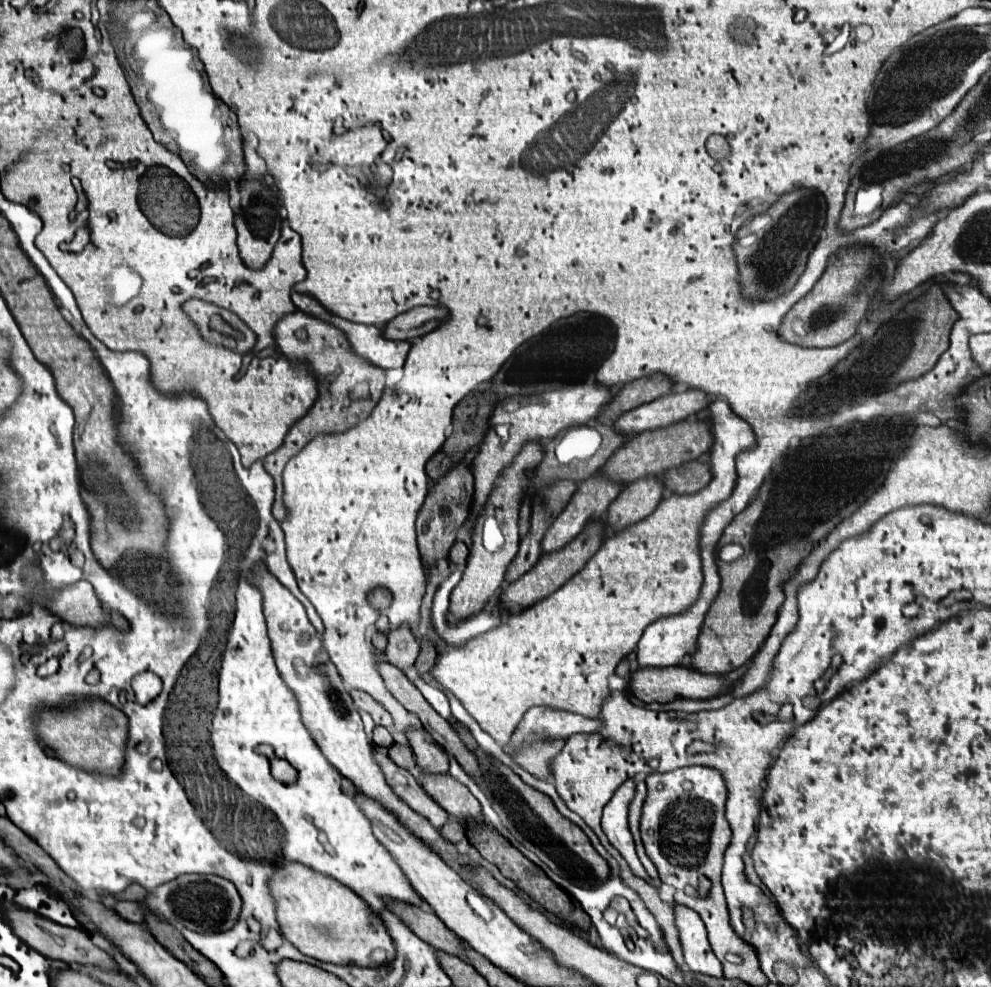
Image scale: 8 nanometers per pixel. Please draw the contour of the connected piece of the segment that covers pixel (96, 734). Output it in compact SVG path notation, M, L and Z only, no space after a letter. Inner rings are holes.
M98 698L90 702L82 702L68 712L44 714L38 724L40 740L46 746L50 746L62 762L76 766L76 768L84 768L88 772L102 772L102 774L112 774L112 776L120 772L122 762L124 762L126 730L128 730L126 716ZM106 718L112 718L116 726L106 728L104 726Z

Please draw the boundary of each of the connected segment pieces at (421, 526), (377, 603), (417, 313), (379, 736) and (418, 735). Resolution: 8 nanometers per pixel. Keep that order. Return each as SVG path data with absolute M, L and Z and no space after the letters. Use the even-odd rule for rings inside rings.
M458 464L450 474L442 476L426 496L426 502L418 514L416 520L416 532L418 532L418 550L422 556L424 570L428 572L438 560L448 556L448 550L456 542L456 534L460 526L466 522L470 514L470 502L472 502L472 492L474 492L474 478L472 472L466 464Z
M376 588L376 590L372 590L368 598L370 598L372 606L374 606L376 610L380 610L380 612L386 612L386 608L388 608L388 606L390 606L390 602L392 602L390 592L388 592L388 590L382 590L382 588L380 588L380 590L378 590L378 588Z
M420 306L398 314L392 322L382 328L382 336L388 340L414 340L418 336L434 330L442 320L446 320L448 312L442 306Z
M376 726L376 728L374 728L374 744L376 744L376 746L384 746L384 748L388 748L388 746L394 744L390 732L388 732L384 726Z
M408 728L406 738L416 756L418 766L424 772L448 774L448 754L442 750L442 746L438 746L438 742L428 732Z

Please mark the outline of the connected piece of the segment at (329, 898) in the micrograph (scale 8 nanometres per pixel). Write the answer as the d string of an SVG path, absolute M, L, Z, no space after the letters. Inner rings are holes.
M288 864L288 874L284 874L284 878L270 880L270 892L274 894L278 906L282 936L302 954L322 962L356 966L372 966L370 956L380 948L394 954L392 938L380 920L368 910L366 902L336 880L326 878L306 866Z

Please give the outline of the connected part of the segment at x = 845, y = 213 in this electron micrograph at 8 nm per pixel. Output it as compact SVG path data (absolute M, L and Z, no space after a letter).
M846 198L846 204L844 204L844 210L842 210L842 218L840 218L840 228L850 232L854 228L860 228L860 226L866 226L874 220L878 220L878 216L882 214L882 210L876 210L868 216L854 216L854 198Z

